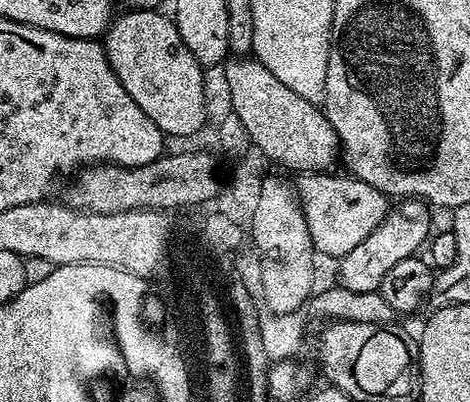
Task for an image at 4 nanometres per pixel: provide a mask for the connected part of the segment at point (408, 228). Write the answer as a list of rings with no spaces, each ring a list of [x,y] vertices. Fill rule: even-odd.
[[[407,200],[400,206],[403,206],[400,210],[392,209],[388,213],[386,222],[378,226],[372,234],[365,236],[365,240],[361,240],[361,244],[357,244],[353,252],[338,259],[338,285],[345,287],[349,292],[376,292],[385,276],[397,264],[406,258],[416,257],[422,246],[424,249],[432,233],[431,226],[427,223],[428,207],[418,200]]]

